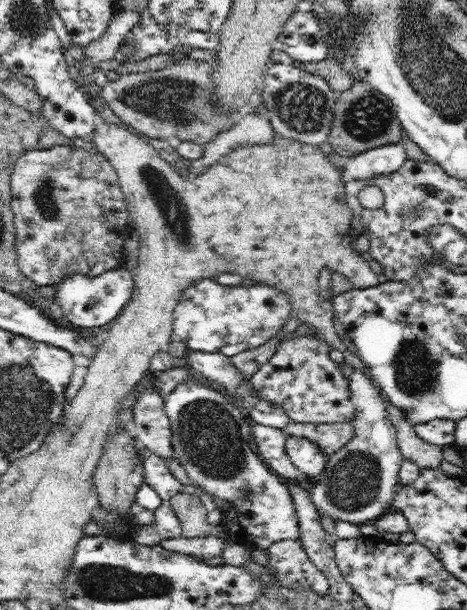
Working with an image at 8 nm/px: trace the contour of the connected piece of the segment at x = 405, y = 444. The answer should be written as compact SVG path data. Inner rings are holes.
M380 390L380 394L386 403L387 414L395 425L397 446L403 458L414 462L420 469L439 467L444 460L442 446L425 442L419 438L413 425L407 422L404 414L383 395L383 390Z

